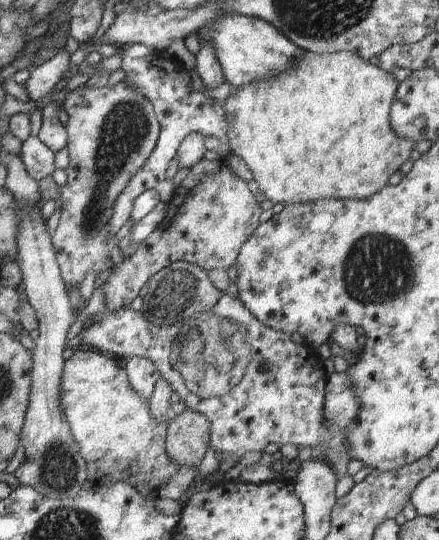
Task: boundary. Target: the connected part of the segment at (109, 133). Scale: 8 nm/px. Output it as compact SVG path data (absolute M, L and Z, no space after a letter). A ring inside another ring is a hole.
M124 81L114 86L106 85L99 88L82 85L63 93L60 105L68 114L65 130L69 166L65 169L67 182L59 193L60 220L56 230L52 231L51 241L64 283L80 287L80 282L88 271L94 271L98 275L117 264L115 248L105 245L107 225L112 217L113 205L131 177L150 157L156 147L161 127L150 100Z

